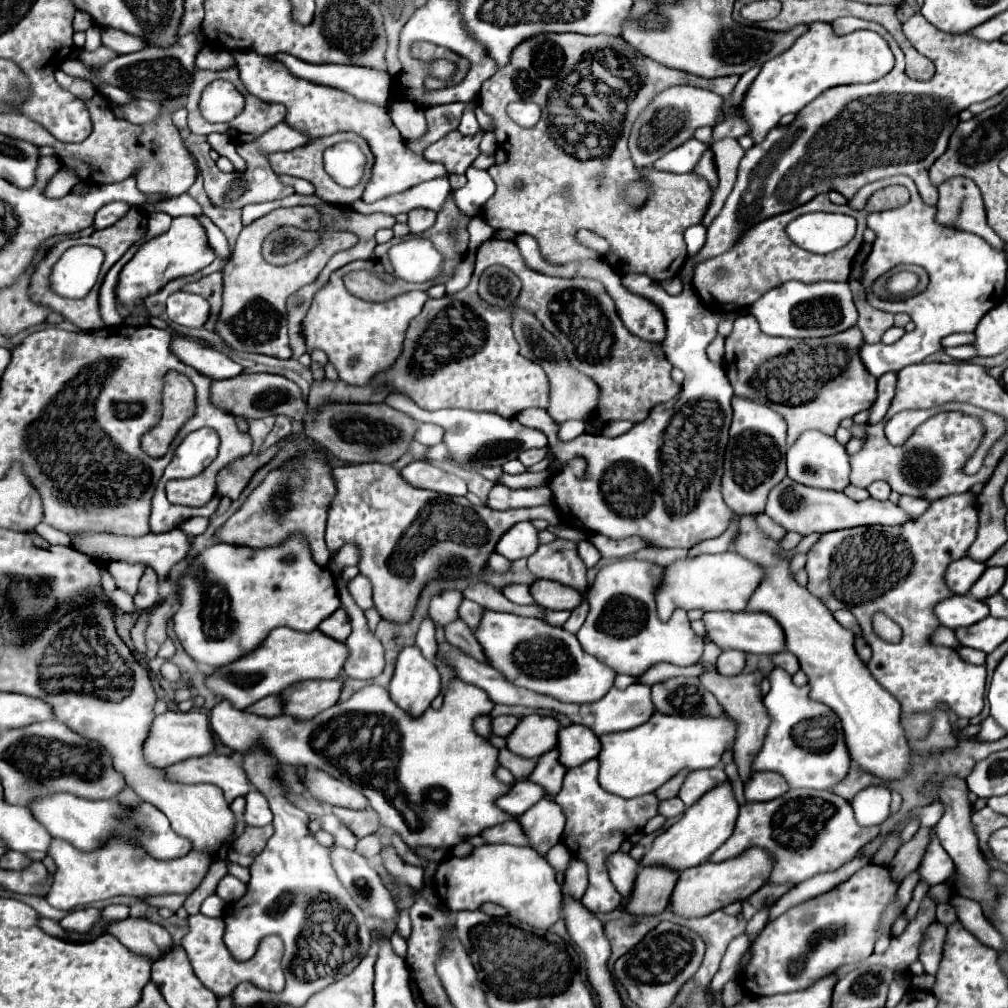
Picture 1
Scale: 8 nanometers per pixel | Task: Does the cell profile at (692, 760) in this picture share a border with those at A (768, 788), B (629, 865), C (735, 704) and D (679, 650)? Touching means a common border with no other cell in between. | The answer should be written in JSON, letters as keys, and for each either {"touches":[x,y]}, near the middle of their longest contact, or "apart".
{"A":"apart","B":"apart","C":{"touches":[734,728]},"D":"apart"}

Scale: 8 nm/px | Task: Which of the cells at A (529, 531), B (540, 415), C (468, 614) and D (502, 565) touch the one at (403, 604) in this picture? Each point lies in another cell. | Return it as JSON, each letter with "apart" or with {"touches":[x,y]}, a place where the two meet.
{"A":{"touches":[509,529]},"B":{"touches":[558,511]},"C":"apart","D":{"touches":[489,557]}}

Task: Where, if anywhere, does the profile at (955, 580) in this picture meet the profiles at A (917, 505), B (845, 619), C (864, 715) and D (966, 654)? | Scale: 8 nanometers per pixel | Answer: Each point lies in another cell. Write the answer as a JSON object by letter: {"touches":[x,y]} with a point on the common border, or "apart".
{"A":"apart","B":"apart","C":"apart","D":"apart"}

